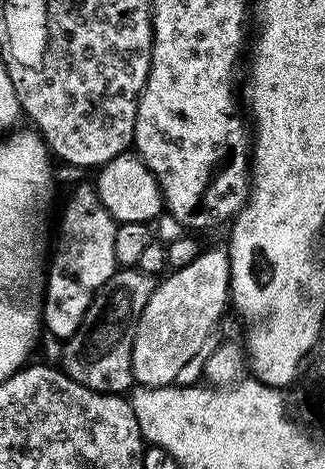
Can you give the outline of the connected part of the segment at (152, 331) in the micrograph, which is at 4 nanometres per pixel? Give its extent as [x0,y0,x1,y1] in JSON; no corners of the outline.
[132,246,230,387]

